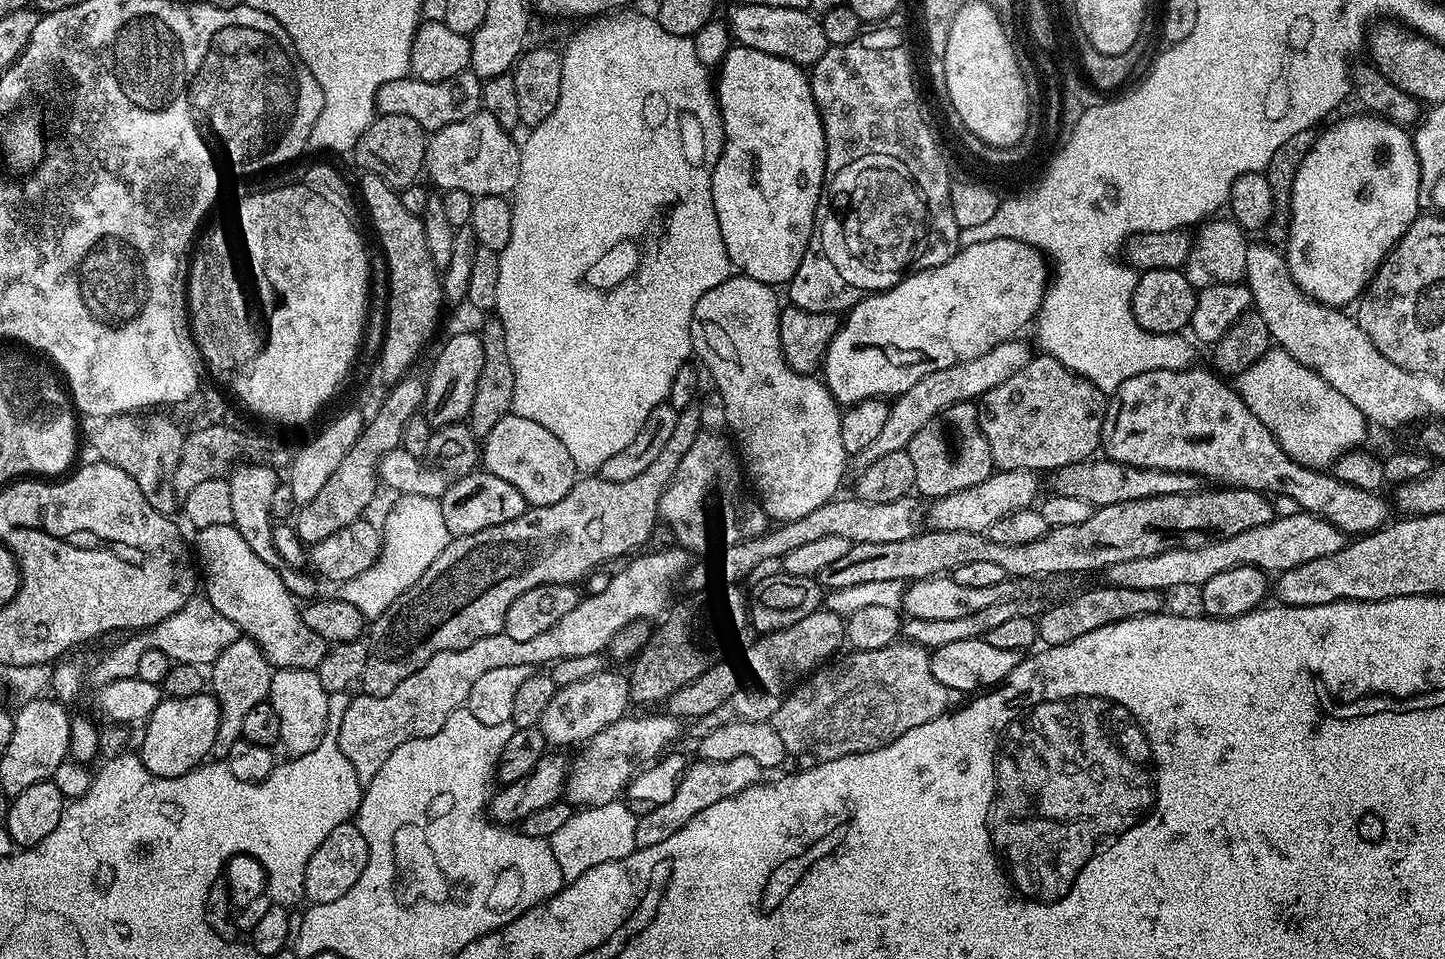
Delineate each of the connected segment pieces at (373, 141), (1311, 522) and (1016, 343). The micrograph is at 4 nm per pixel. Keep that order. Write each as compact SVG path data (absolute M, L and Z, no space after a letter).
M390 114L389 116L377 115L372 125L364 131L362 138L358 138L354 149L354 157L361 164L364 172L373 172L382 177L386 183L392 185L393 188L399 190L407 186L407 184L417 183L419 172L425 171L424 155L428 152L428 136L424 128L418 122L414 122L414 118L406 118L406 114Z
M1292 510L1289 516L1277 515L1268 524L1254 526L1254 530L1244 530L1242 534L1234 534L1234 538L1219 540L1213 544L1202 544L1198 548L1170 548L1162 554L1154 554L1150 558L1134 558L1130 562L1110 564L1106 569L1107 583L1114 588L1133 588L1134 590L1158 590L1164 592L1168 588L1184 588L1187 584L1199 586L1205 584L1214 574L1222 574L1222 570L1230 570L1234 566L1249 564L1261 568L1269 574L1279 574L1298 566L1302 562L1310 562L1314 558L1326 558L1326 554L1338 554L1349 544L1349 537L1338 526L1311 512Z
M1020 339L1003 340L998 346L994 346L994 350L978 354L978 358L956 362L954 366L946 366L946 370L934 370L934 374L926 374L918 382L914 382L910 390L906 390L891 401L882 430L874 437L874 442L870 442L870 446L866 446L851 457L851 467L863 470L874 466L874 462L878 462L882 454L905 451L914 434L918 434L918 430L922 430L922 426L926 426L926 422L934 419L939 412L955 404L979 401L980 397L994 390L994 386L1002 386L1006 378L1010 378L1018 370L1022 370L1022 366L1032 361L1033 345L1031 343L1028 345L1026 341Z

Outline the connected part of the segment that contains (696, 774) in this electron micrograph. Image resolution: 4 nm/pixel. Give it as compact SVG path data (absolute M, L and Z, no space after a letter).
M730 758L730 762L710 762L709 760L697 759L689 763L684 776L678 782L678 790L670 802L662 802L654 810L639 817L637 830L634 832L637 848L646 846L658 846L658 842L666 842L670 834L678 834L694 814L702 814L706 806L714 806L714 802L722 802L722 798L730 798L750 786L761 783L765 779L766 769L758 766L751 758Z

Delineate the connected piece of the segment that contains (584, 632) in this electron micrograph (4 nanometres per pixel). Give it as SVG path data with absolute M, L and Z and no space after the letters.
M679 546L661 552L645 551L640 555L632 558L637 560L629 559L629 564L609 579L606 590L581 598L578 606L570 610L566 618L554 622L546 634L526 638L526 642L514 642L514 638L503 634L478 638L478 642L457 652L434 654L422 670L406 678L406 682L398 682L390 694L353 695L344 706L344 713L338 721L337 728L340 729L335 729L334 735L361 782L372 781L374 774L382 770L382 762L386 762L386 758L390 758L390 754L406 741L438 734L438 730L446 726L446 718L467 705L470 690L481 674L487 674L497 666L548 666L562 658L600 654L612 643L618 630L640 621L651 621L651 616L659 617L669 607L672 580L679 581L688 571L690 556Z

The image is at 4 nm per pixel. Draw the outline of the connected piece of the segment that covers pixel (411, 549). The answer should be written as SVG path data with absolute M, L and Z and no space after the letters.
M408 495L397 501L382 524L382 551L374 566L339 585L339 599L358 606L365 618L381 616L403 592L410 590L452 539L437 497Z

